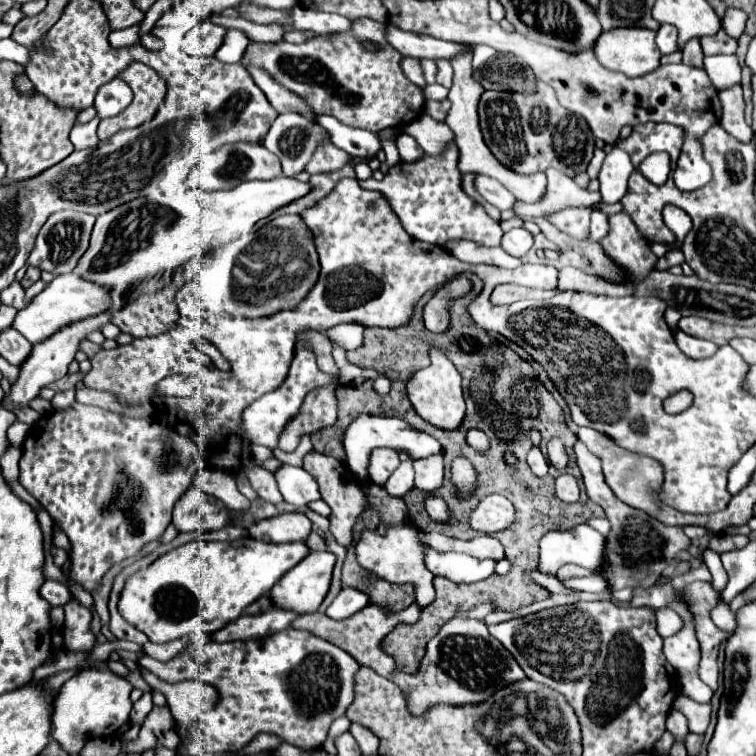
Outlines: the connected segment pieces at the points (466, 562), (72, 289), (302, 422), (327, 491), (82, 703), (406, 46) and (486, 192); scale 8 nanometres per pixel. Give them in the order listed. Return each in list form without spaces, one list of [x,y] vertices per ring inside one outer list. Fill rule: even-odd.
[[[423,549],[425,565],[433,575],[447,577],[453,583],[475,583],[493,575],[495,561],[479,561],[463,553],[439,553],[437,549]]]
[[[65,273],[65,275],[57,275],[37,297],[33,297],[23,309],[19,309],[11,327],[17,329],[31,345],[35,345],[51,337],[51,333],[61,329],[61,325],[67,325],[83,317],[91,317],[111,307],[125,307],[133,299],[135,297],[125,297],[125,299],[111,297],[111,293],[107,293],[103,287],[89,283],[85,279],[79,279],[75,273]]]
[[[333,383],[329,387],[321,387],[311,391],[299,413],[285,425],[281,437],[279,437],[279,449],[293,451],[299,443],[299,437],[305,433],[315,433],[321,428],[329,427],[337,421],[337,399],[335,389],[341,383]]]
[[[307,453],[303,457],[303,469],[317,481],[319,485],[319,493],[321,493],[321,499],[331,507],[331,515],[329,515],[329,531],[331,535],[335,537],[335,541],[343,547],[349,547],[351,543],[351,529],[357,521],[357,517],[361,515],[361,511],[365,509],[365,497],[361,493],[361,487],[357,485],[357,481],[353,479],[351,471],[339,463],[337,459],[329,457],[329,455],[323,455],[323,453]]]
[[[85,669],[61,685],[52,704],[52,737],[67,753],[79,753],[87,735],[115,735],[129,719],[131,683],[109,669]]]
[[[387,21],[385,39],[401,55],[409,55],[409,57],[415,57],[415,59],[421,59],[421,57],[451,59],[455,53],[459,53],[463,49],[463,45],[455,45],[451,41],[441,41],[441,39],[435,39],[431,35],[419,35],[419,33],[403,31],[391,21]]]
[[[475,175],[475,189],[497,209],[505,211],[505,209],[513,209],[515,197],[503,187],[499,185],[499,181],[487,177],[487,175]]]

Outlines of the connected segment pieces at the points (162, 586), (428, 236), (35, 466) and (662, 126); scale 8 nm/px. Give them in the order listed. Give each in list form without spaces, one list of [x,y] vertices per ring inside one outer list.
[[[251,537],[235,543],[191,541],[165,553],[145,571],[137,571],[129,577],[119,599],[119,613],[153,643],[175,641],[183,637],[185,631],[203,629],[213,633],[235,621],[243,609],[261,595],[267,595],[307,553],[305,543],[271,545]]]
[[[451,145],[443,157],[431,157],[423,155],[415,163],[397,163],[393,165],[387,175],[381,181],[365,179],[361,181],[363,189],[381,191],[395,213],[399,215],[399,221],[403,229],[425,243],[433,245],[445,245],[455,239],[473,241],[483,247],[497,247],[501,241],[501,227],[497,221],[493,221],[485,209],[475,203],[465,191],[461,189],[461,173],[457,169],[457,147]]]
[[[75,403],[65,411],[45,413],[31,429],[23,443],[19,461],[19,483],[59,521],[71,543],[69,579],[87,593],[99,589],[103,575],[119,561],[137,555],[145,543],[163,535],[171,523],[175,501],[185,493],[193,477],[201,469],[195,465],[199,447],[185,435],[167,429],[159,419],[129,419],[93,405]]]
[[[645,123],[633,127],[633,133],[627,139],[619,139],[615,145],[625,149],[633,165],[639,165],[649,153],[667,151],[671,161],[677,161],[683,147],[683,129],[671,123]]]

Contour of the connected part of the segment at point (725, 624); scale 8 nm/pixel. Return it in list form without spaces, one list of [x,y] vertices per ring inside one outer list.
[[[719,599],[719,605],[711,611],[711,619],[721,631],[731,633],[735,629],[735,613],[729,609],[727,603],[723,603],[723,599]]]

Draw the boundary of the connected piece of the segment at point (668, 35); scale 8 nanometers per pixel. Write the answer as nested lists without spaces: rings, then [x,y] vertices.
[[[661,25],[657,31],[655,43],[663,55],[677,51],[677,29],[673,25]]]

